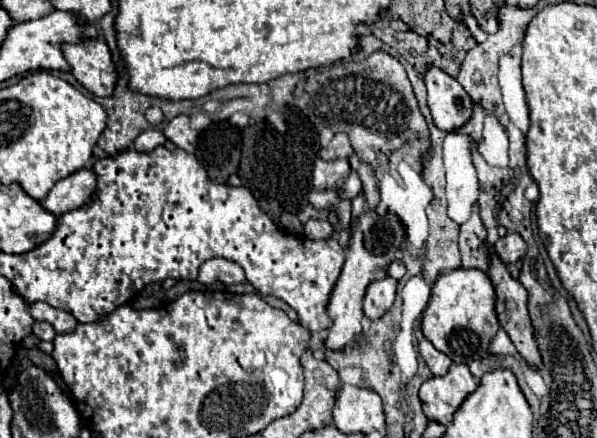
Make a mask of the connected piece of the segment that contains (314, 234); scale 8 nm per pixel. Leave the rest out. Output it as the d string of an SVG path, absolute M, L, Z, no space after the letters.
M309 220L305 224L305 236L313 240L327 240L335 234L335 228L329 220Z

